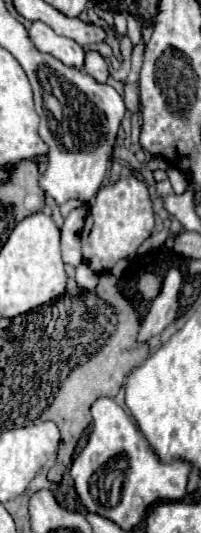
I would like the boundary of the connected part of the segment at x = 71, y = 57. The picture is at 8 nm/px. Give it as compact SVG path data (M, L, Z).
M40 21L32 23L30 39L40 53L48 53L68 67L74 67L80 71L84 69L84 49L76 41L56 35L48 25Z

